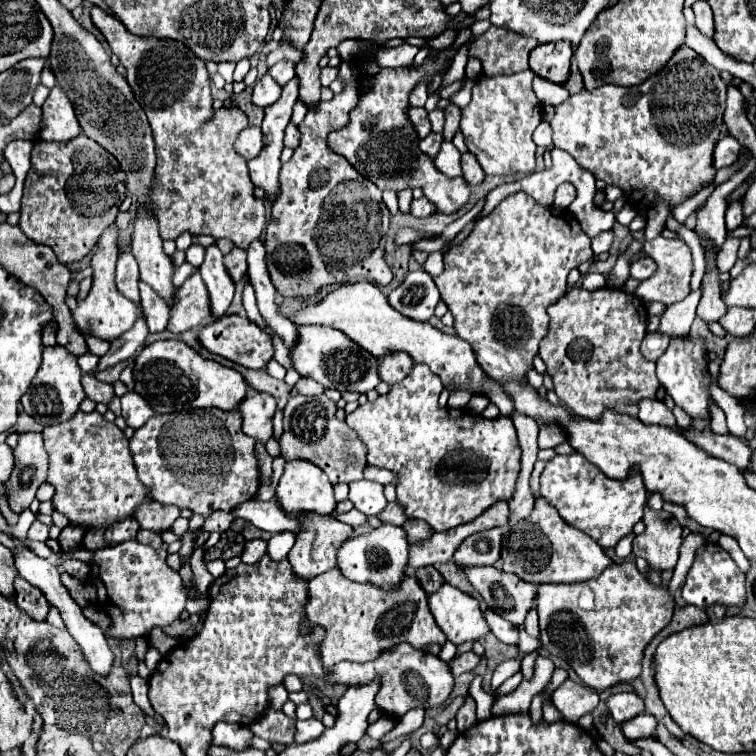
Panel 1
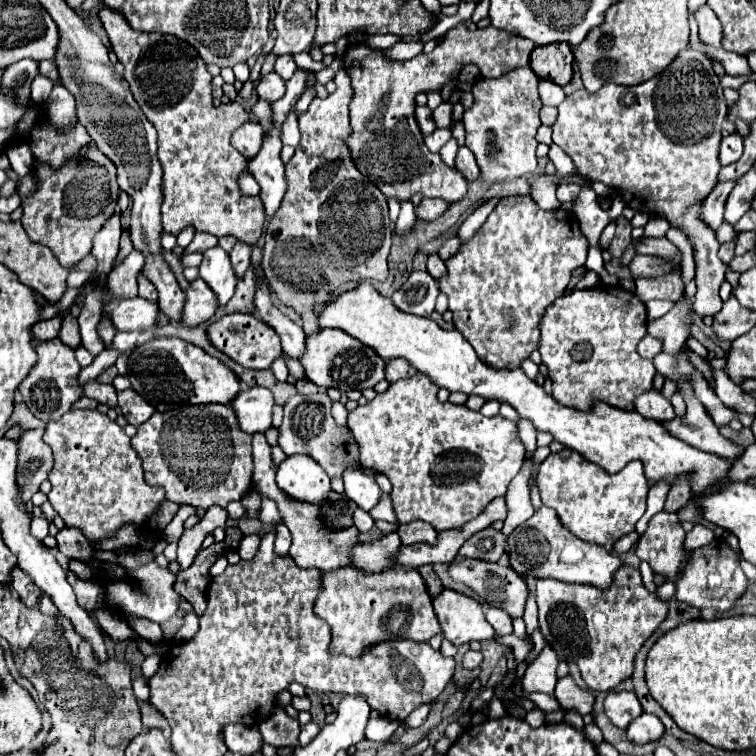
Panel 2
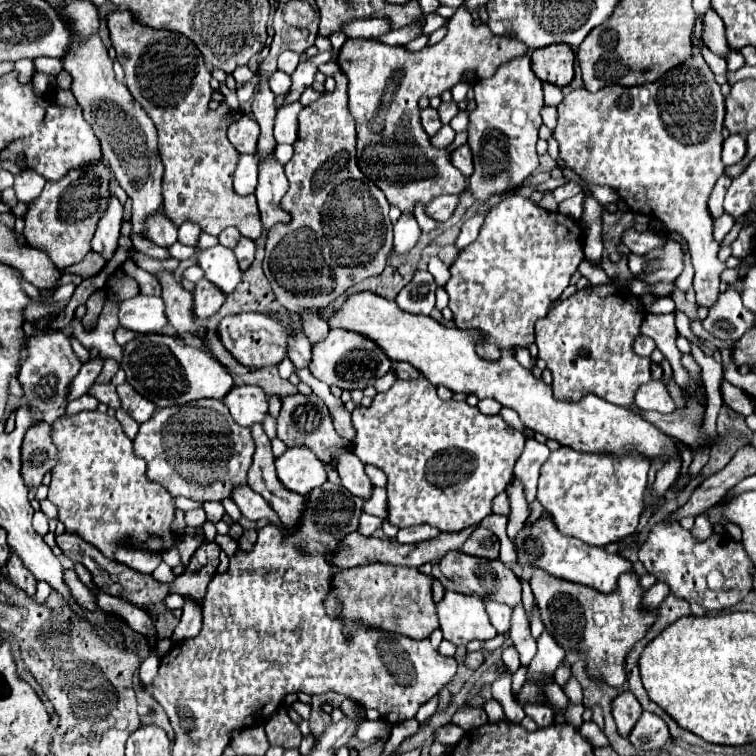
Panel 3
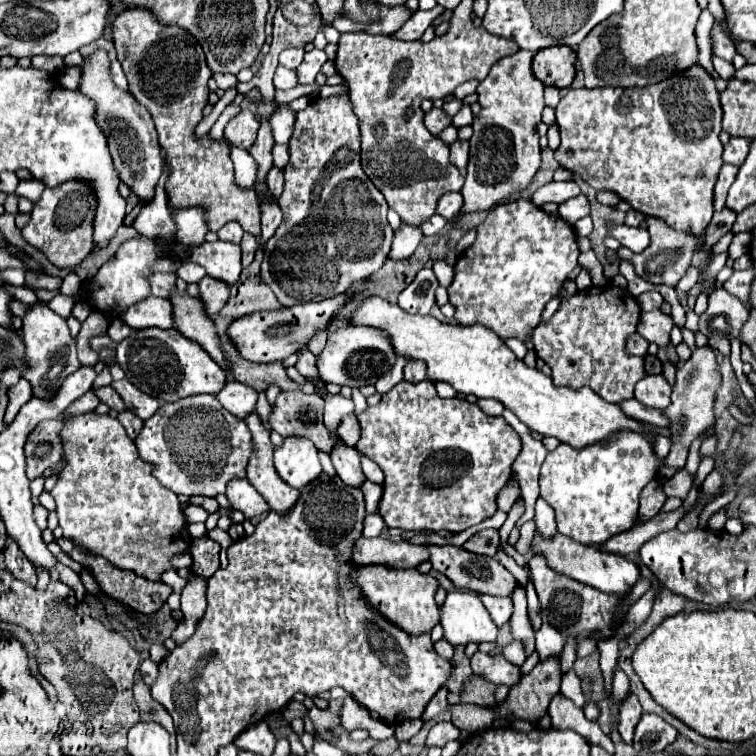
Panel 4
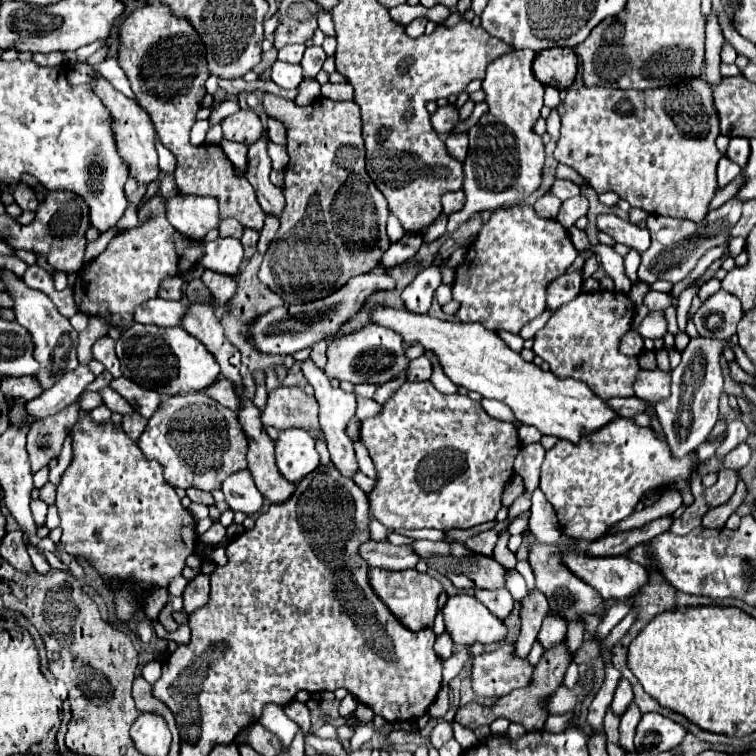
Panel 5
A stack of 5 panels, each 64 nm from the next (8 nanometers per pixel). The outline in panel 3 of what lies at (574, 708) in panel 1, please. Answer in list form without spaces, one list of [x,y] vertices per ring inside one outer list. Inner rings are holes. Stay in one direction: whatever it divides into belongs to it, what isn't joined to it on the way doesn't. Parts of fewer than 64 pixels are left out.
[[[561,662],[554,674],[554,680],[556,680],[556,684],[558,684],[560,688],[564,688],[564,684],[570,680],[571,675],[571,666]]]

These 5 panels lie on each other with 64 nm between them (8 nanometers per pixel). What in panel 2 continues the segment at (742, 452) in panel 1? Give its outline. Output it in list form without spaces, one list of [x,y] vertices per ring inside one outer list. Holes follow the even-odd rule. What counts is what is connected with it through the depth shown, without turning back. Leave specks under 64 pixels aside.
[[[682,380],[678,389],[687,403],[686,416],[666,422],[664,428],[680,440],[686,440],[690,446],[700,448],[702,452],[714,452],[716,456],[722,456],[730,462],[738,460],[738,456],[742,456],[742,446],[734,444],[718,432],[702,402],[694,398],[694,392],[687,382]]]

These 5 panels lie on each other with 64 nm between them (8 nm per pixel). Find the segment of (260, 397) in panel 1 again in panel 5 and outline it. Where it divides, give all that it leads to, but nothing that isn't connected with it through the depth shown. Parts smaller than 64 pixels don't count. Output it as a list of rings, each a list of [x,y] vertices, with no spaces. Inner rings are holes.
[[[218,380],[216,384],[212,384],[210,388],[206,388],[204,390],[208,396],[212,396],[216,402],[220,402],[222,406],[226,406],[226,408],[230,408],[230,410],[234,410],[234,412],[238,412],[236,408],[240,406],[240,394],[238,394],[238,388],[234,388],[234,384],[230,384],[230,380]]]

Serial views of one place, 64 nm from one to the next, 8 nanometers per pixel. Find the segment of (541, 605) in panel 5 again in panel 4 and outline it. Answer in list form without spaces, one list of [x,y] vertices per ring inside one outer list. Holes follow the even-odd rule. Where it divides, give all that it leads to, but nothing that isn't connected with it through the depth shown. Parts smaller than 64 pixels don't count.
[[[514,640],[512,644],[508,644],[508,646],[502,650],[502,656],[506,656],[506,660],[510,660],[510,664],[522,664],[522,662],[526,660],[522,644],[516,642],[516,640]]]

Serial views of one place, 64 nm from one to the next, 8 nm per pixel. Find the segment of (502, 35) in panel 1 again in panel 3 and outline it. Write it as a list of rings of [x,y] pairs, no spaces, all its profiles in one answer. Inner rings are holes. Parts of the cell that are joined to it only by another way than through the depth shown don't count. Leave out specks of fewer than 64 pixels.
[[[458,8],[456,14],[448,22],[446,36],[434,44],[426,46],[420,52],[408,52],[404,46],[386,46],[376,40],[346,40],[340,54],[338,66],[350,80],[350,112],[356,122],[356,156],[360,170],[372,178],[372,182],[386,194],[388,202],[398,206],[402,212],[412,212],[414,202],[420,200],[426,204],[428,200],[440,194],[462,194],[466,190],[466,178],[458,168],[452,166],[446,148],[434,148],[428,140],[430,136],[422,130],[420,124],[420,96],[440,96],[444,90],[452,90],[454,84],[460,82],[466,70],[474,70],[478,78],[490,78],[498,70],[498,66],[526,56],[528,48],[510,36],[494,36],[486,24],[474,26],[472,16],[466,8]]]

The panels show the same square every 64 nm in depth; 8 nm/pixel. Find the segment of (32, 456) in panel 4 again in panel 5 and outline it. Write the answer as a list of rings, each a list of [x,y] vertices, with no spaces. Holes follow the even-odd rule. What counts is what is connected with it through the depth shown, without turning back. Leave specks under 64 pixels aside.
[[[70,406],[30,426],[26,450],[30,456],[32,474],[48,466],[48,462],[60,454],[66,434],[76,424],[76,420],[78,420],[78,406]]]

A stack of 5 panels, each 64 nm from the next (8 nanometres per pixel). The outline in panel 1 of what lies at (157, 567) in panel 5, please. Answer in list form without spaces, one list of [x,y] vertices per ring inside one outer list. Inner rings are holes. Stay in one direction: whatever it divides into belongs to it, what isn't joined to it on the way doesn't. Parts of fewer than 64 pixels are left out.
[[[76,412],[62,424],[46,426],[42,438],[48,452],[46,482],[56,488],[52,504],[70,520],[70,524],[82,524],[86,528],[108,526],[132,516],[136,506],[150,502],[148,488],[136,476],[128,438],[114,422],[104,420],[102,414]]]

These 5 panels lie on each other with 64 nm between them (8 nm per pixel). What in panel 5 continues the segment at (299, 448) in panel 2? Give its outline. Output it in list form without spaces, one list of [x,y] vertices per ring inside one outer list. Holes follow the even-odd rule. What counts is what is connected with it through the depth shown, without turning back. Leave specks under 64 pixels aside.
[[[280,386],[268,396],[266,410],[262,412],[262,424],[276,430],[302,428],[314,440],[326,440],[318,424],[318,402],[304,390],[292,386]]]

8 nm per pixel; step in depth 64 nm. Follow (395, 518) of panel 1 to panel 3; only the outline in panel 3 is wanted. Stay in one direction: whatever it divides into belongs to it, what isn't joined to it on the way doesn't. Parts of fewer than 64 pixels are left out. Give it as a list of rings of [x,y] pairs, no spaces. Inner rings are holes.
[[[374,488],[372,498],[364,504],[364,512],[378,516],[382,520],[388,518],[388,502],[386,502],[386,490],[384,488]]]

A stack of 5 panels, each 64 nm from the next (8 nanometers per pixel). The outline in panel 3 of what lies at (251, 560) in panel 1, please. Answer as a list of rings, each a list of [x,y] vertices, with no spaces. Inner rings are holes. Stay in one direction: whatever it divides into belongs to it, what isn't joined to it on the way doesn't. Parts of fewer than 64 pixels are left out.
[[[244,530],[242,538],[238,540],[238,550],[240,552],[250,552],[254,548],[254,540],[256,540],[256,530]]]

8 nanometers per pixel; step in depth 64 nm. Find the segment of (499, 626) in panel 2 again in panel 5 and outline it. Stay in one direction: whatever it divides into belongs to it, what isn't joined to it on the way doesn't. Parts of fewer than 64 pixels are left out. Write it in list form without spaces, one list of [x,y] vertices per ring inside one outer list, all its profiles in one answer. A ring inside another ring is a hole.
[[[478,590],[476,592],[476,598],[494,614],[498,616],[500,620],[504,620],[512,608],[514,608],[514,600],[510,596],[508,590],[496,590],[496,592],[490,592],[490,590]]]

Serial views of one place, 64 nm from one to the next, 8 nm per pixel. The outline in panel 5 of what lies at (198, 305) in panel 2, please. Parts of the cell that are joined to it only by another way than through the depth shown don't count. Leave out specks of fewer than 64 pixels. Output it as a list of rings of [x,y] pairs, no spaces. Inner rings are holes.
[[[206,270],[202,274],[202,282],[212,292],[214,306],[224,306],[234,296],[236,280],[232,276],[224,276],[224,274],[216,274],[216,272]]]

